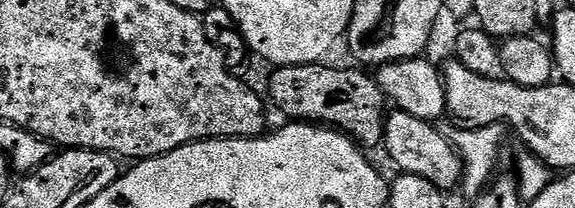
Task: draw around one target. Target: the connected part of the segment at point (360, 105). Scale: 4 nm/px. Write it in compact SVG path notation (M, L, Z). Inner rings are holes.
M318 63L316 65L282 65L272 70L269 77L269 97L273 105L281 113L286 113L286 118L297 123L312 123L323 125L338 130L356 141L362 150L370 151L382 144L385 140L385 118L387 116L387 98L385 92L379 87L376 76L369 77L360 68L336 69L329 63Z

